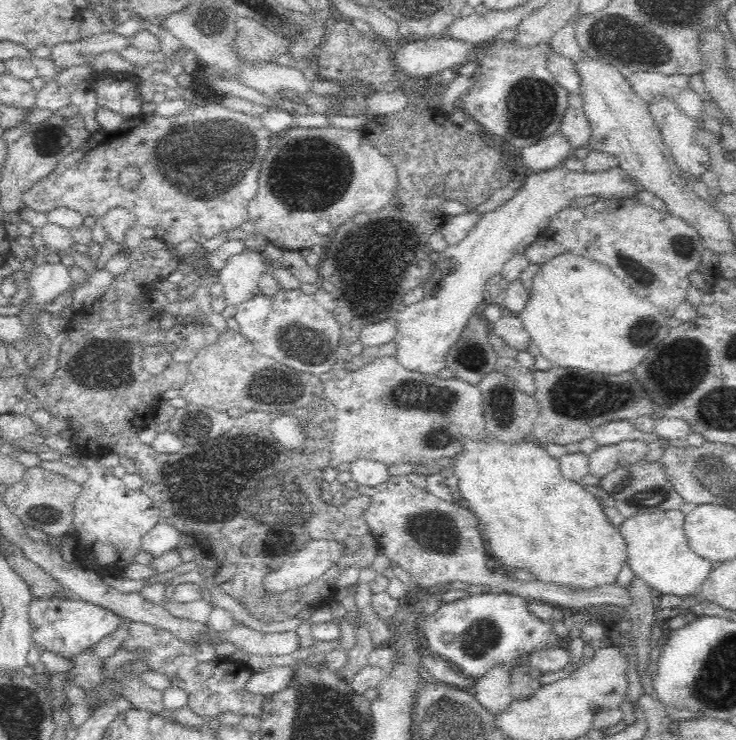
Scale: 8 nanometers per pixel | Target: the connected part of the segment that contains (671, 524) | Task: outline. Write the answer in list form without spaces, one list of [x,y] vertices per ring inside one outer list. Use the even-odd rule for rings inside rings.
[[[679,509],[665,512],[643,513],[624,520],[618,528],[623,537],[628,565],[634,575],[657,595],[694,596],[699,586],[708,578],[713,564],[692,551],[684,532],[685,515]]]

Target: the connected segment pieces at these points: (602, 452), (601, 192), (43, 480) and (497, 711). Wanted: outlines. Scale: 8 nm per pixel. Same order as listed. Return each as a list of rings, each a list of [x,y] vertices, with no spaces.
[[[637,438],[598,447],[589,455],[589,472],[600,477],[606,476],[617,468],[642,461],[648,451],[648,443]]]
[[[565,162],[522,178],[522,186],[514,195],[491,212],[475,215],[474,226],[466,232],[464,240],[447,246],[433,256],[430,276],[422,282],[423,297],[406,306],[395,315],[395,356],[408,369],[435,376],[445,368],[446,350],[454,344],[465,324],[483,307],[486,283],[498,275],[503,264],[514,254],[524,252],[549,221],[560,210],[588,194],[599,197],[636,196],[637,188],[623,179],[621,168],[605,172],[572,172]]]
[[[37,465],[24,471],[16,484],[2,492],[8,511],[26,530],[40,530],[50,538],[64,536],[73,525],[73,507],[75,506],[81,484],[72,482]]]
[[[504,664],[493,668],[483,677],[480,677],[472,686],[473,695],[479,703],[487,708],[494,718],[497,719],[512,704],[509,684],[511,671],[515,664]]]

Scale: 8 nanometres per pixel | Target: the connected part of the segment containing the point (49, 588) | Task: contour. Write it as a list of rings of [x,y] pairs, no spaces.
[[[2,539],[2,545],[6,549],[12,549],[14,551],[14,558],[10,560],[9,565],[13,567],[13,570],[29,585],[31,588],[31,597],[54,597],[53,594],[61,586],[57,581],[49,577],[46,572],[43,572],[32,561],[27,560],[24,554],[20,551],[20,548],[16,548]]]

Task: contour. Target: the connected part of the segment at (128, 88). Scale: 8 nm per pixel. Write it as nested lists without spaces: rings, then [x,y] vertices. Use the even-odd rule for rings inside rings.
[[[116,74],[116,80],[105,78],[92,83],[97,104],[121,115],[123,119],[140,116],[146,111],[142,104],[139,79]]]

